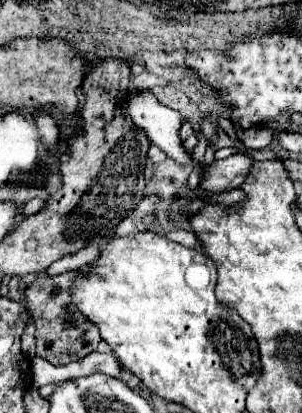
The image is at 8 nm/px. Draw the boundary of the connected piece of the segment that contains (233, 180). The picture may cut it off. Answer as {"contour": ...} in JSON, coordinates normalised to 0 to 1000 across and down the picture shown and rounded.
{"contour":[[[801,368],[768,373],[742,387],[715,387],[689,402],[682,436],[669,436],[662,450],[682,465],[735,465],[735,460],[788,455],[808,446],[834,402],[841,402],[841,387]]]}

